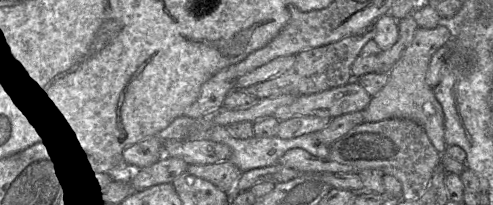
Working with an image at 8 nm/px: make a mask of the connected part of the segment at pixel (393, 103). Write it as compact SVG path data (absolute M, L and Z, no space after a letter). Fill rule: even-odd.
M451 20L443 21L444 23L435 28L418 27L411 43L389 71L388 82L371 97L368 106L362 111L365 122L378 122L390 118L406 118L416 122L423 127L439 153L445 152L447 147L444 141L444 113L434 95L434 89L426 83L426 73L435 52L452 40Z

